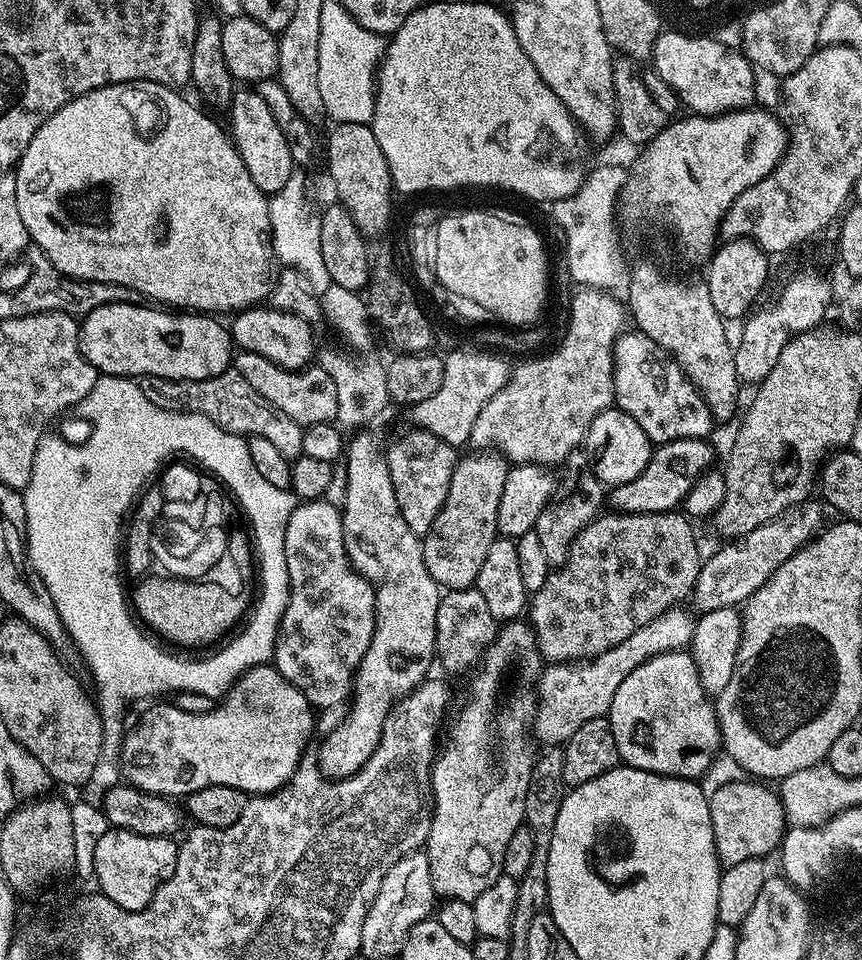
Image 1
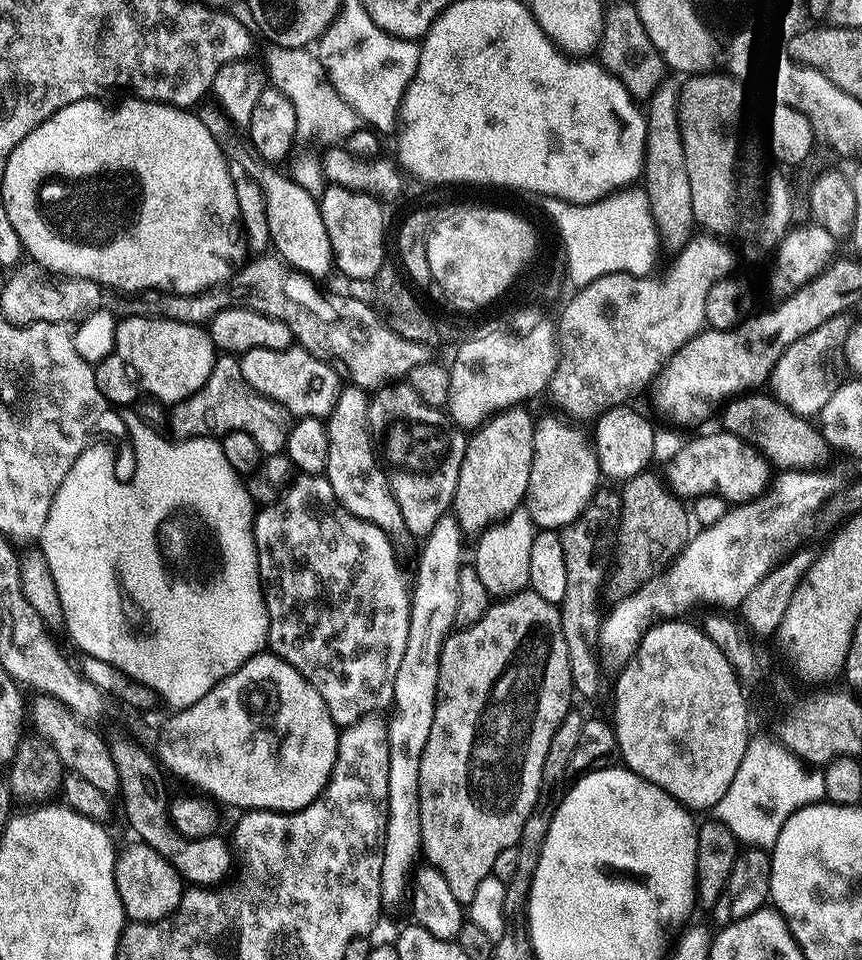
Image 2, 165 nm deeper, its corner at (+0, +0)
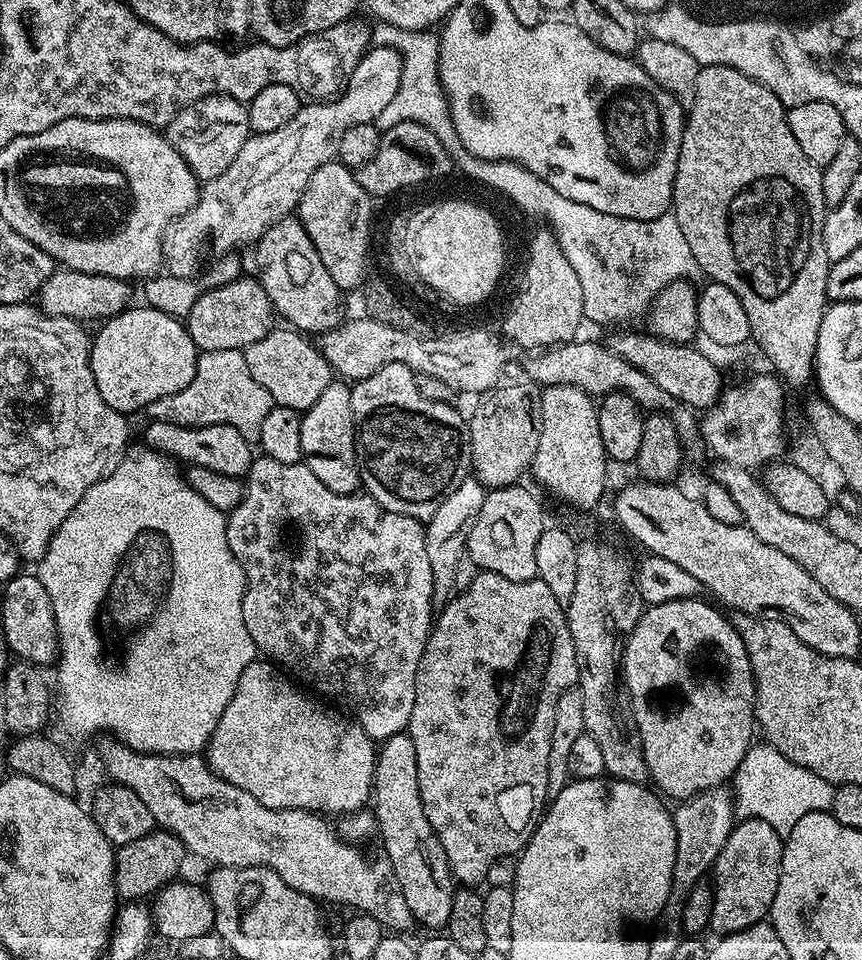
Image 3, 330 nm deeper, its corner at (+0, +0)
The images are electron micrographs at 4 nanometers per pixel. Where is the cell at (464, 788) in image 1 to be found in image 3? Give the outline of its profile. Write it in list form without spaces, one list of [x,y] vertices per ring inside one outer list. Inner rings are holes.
[[[477,571],[474,582],[470,582],[468,588],[457,591],[435,617],[418,666],[414,710],[410,714],[410,722],[406,731],[414,742],[414,754],[418,762],[418,790],[422,798],[422,806],[426,810],[426,818],[434,834],[442,842],[442,850],[446,850],[446,858],[453,877],[459,883],[461,880],[461,885],[478,886],[474,884],[480,883],[483,885],[488,879],[488,871],[495,860],[503,856],[515,857],[528,845],[528,840],[535,832],[538,823],[538,811],[536,812],[536,804],[532,800],[545,799],[544,801],[547,801],[550,796],[548,755],[550,754],[550,734],[554,730],[556,703],[563,692],[577,687],[579,679],[580,671],[576,665],[576,651],[574,642],[570,638],[565,609],[561,601],[556,600],[554,594],[550,594],[546,582],[538,578],[514,582],[510,578],[502,578],[502,574]]]

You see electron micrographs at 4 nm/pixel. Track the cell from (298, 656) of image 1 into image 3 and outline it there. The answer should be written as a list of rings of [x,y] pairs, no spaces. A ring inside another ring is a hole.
[[[266,455],[253,459],[252,467],[246,473],[244,496],[240,500],[240,505],[231,509],[227,517],[230,550],[240,560],[244,571],[242,614],[246,622],[246,630],[257,649],[269,661],[285,669],[288,667],[296,672],[313,672],[314,675],[321,676],[324,679],[324,692],[333,700],[329,701],[339,706],[351,719],[360,724],[365,734],[374,742],[386,741],[405,731],[410,722],[410,714],[414,710],[418,666],[424,653],[424,644],[428,641],[430,627],[434,622],[434,610],[432,612],[434,574],[430,570],[430,558],[426,555],[425,525],[415,520],[413,516],[403,516],[386,510],[373,496],[338,494],[330,490],[330,486],[318,482],[318,478],[309,470],[307,463],[283,464],[274,462]]]

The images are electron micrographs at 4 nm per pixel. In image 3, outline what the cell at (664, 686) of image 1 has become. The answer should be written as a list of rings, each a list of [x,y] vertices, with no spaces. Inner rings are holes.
[[[693,598],[653,604],[641,615],[624,642],[622,684],[628,687],[628,696],[632,699],[630,716],[636,719],[634,732],[637,732],[640,751],[644,754],[651,783],[665,797],[673,796],[676,802],[688,801],[701,792],[727,785],[754,743],[754,700],[743,692],[744,680],[746,684],[751,675],[748,655],[735,628],[706,601]],[[707,664],[716,676],[700,676]]]

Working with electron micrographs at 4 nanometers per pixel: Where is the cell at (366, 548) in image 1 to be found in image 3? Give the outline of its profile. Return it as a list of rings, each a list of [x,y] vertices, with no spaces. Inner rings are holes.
[[[333,379],[332,383],[326,386],[326,390],[322,390],[322,398],[318,398],[318,402],[314,402],[314,406],[310,406],[300,417],[302,446],[308,455],[308,468],[318,478],[318,482],[330,486],[330,490],[338,494],[355,493],[362,484],[362,468],[358,463],[358,419],[356,420],[356,412],[352,409],[352,396],[354,397],[353,389],[343,379]]]

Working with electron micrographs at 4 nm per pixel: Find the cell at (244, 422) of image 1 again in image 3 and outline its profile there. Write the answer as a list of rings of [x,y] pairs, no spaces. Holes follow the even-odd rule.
[[[239,348],[234,350],[210,350],[200,352],[196,358],[196,373],[186,386],[186,390],[178,390],[178,394],[170,394],[166,398],[158,398],[154,403],[148,405],[146,412],[152,420],[164,420],[167,424],[181,424],[187,428],[205,428],[215,424],[229,424],[237,428],[243,436],[256,438],[260,435],[262,420],[270,414],[274,407],[270,394],[254,382],[250,375],[250,366],[246,366],[246,358]]]

